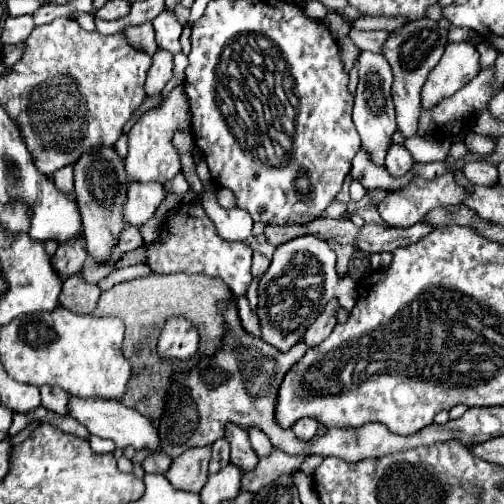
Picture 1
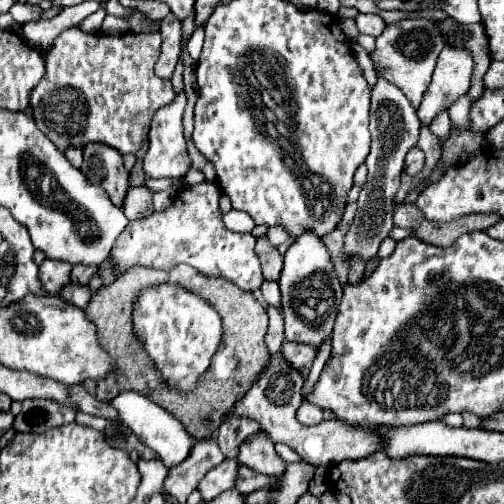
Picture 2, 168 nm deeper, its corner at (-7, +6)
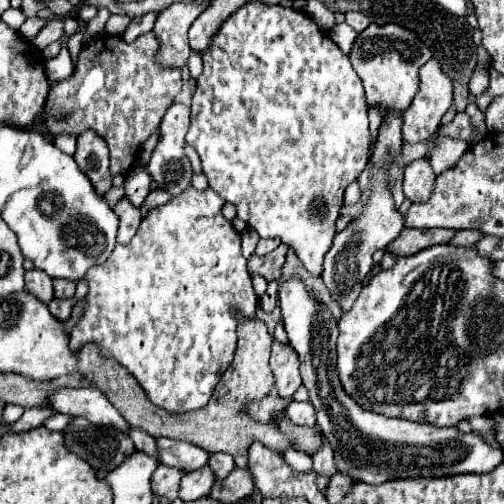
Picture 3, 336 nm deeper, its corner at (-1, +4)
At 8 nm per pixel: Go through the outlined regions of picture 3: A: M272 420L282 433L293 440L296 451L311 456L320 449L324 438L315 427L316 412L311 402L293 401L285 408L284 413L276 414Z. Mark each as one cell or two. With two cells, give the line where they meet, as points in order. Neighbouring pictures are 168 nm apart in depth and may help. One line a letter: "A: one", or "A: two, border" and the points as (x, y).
A: two, border (282, 413), (295, 424), (314, 427)

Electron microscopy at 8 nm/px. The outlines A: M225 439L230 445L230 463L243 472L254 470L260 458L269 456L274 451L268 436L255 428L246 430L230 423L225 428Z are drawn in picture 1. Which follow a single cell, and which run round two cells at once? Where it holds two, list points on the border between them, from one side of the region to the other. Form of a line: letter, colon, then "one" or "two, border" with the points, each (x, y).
A: two, border (248, 430), (247, 435), (250, 444), (260, 457)

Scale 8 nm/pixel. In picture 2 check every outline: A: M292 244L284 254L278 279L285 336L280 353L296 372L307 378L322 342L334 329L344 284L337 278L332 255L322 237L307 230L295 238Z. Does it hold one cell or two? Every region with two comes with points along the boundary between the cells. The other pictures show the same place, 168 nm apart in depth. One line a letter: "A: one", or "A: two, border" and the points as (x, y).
A: two, border (285, 340), (307, 343), (317, 350)

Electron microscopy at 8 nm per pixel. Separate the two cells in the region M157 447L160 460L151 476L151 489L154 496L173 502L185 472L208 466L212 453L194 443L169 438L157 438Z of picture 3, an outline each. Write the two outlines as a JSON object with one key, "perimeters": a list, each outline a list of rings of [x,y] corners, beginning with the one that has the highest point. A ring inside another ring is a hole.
{"perimeters":[[[[157,438],[157,447],[160,464],[183,472],[208,466],[212,454],[194,443],[169,438]]],[[[159,463],[150,480],[154,496],[173,502],[179,496],[179,482],[183,475],[185,472],[181,469],[174,469]]]]}

